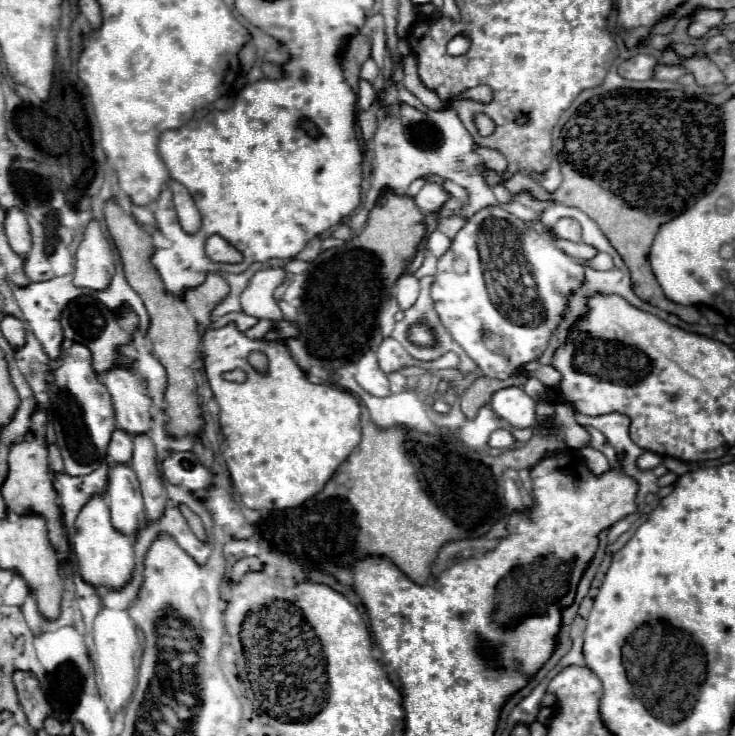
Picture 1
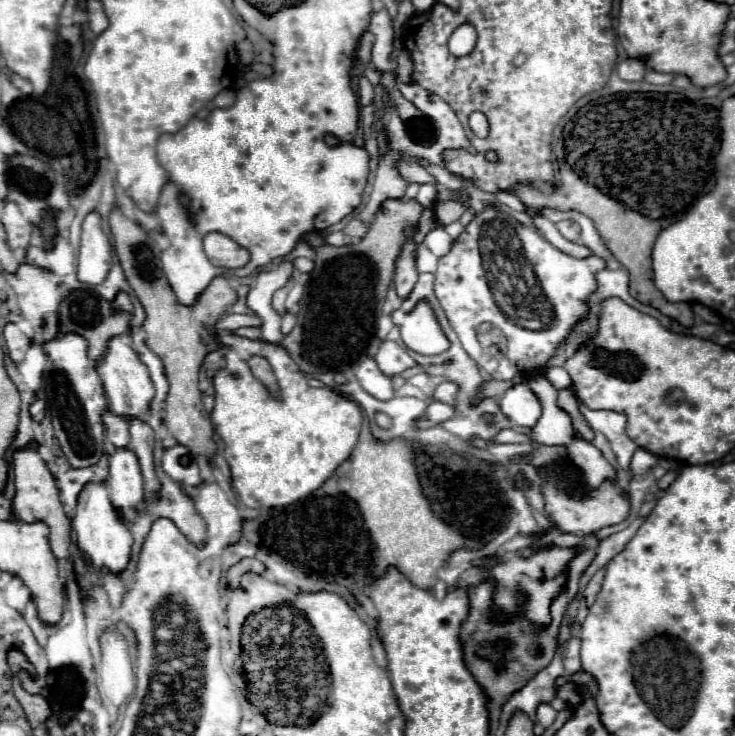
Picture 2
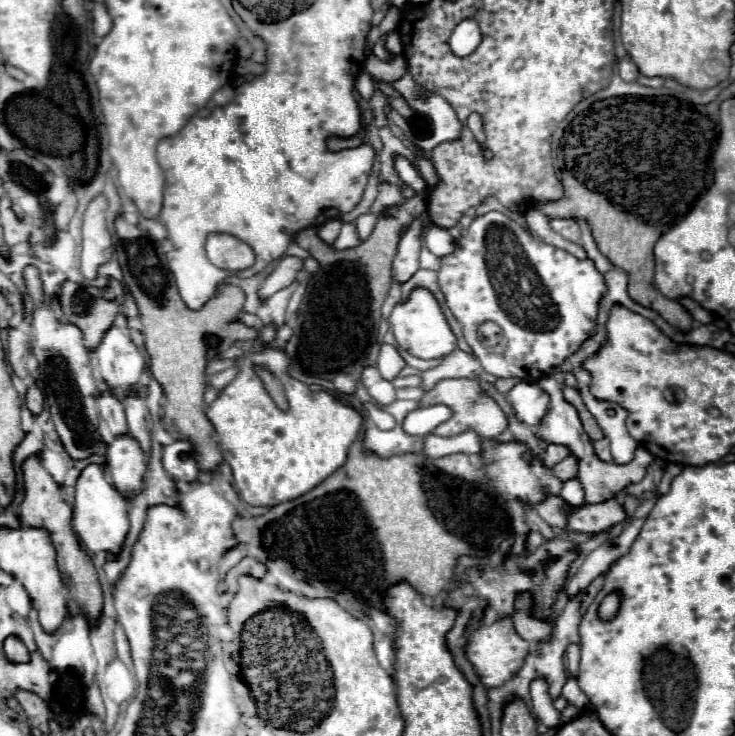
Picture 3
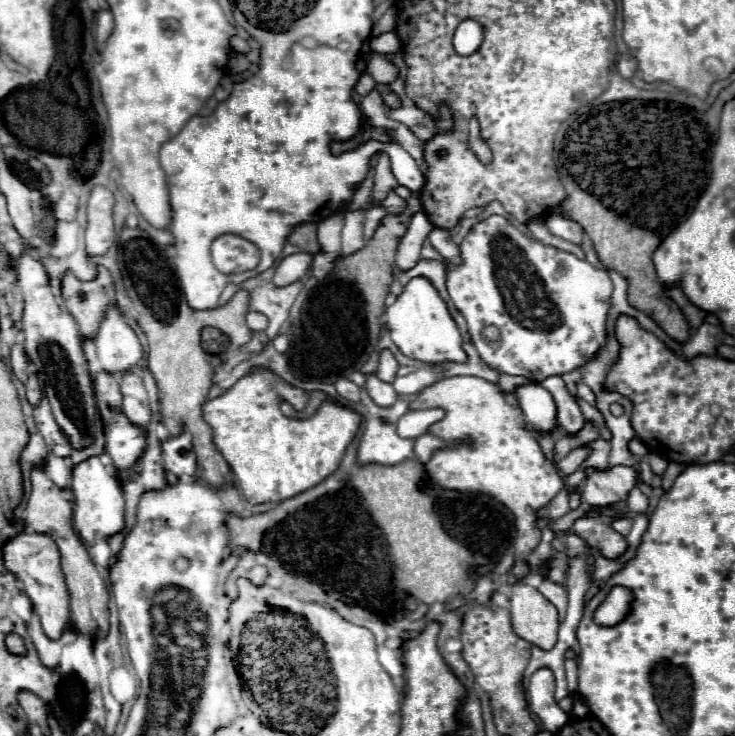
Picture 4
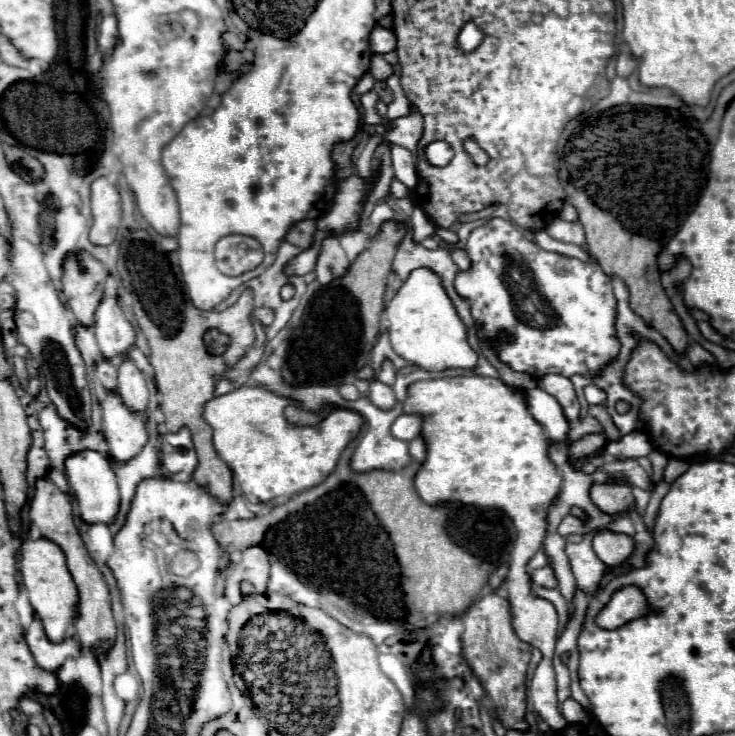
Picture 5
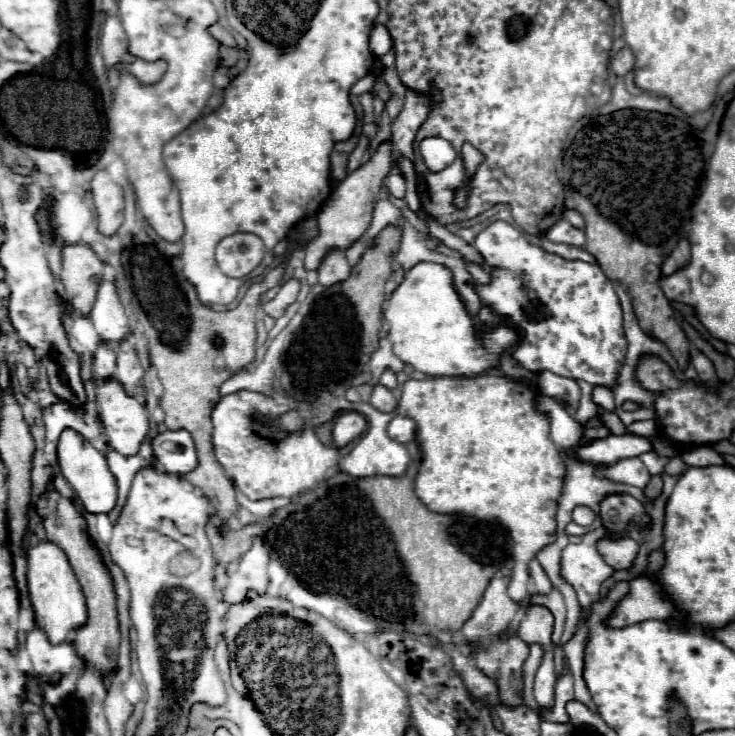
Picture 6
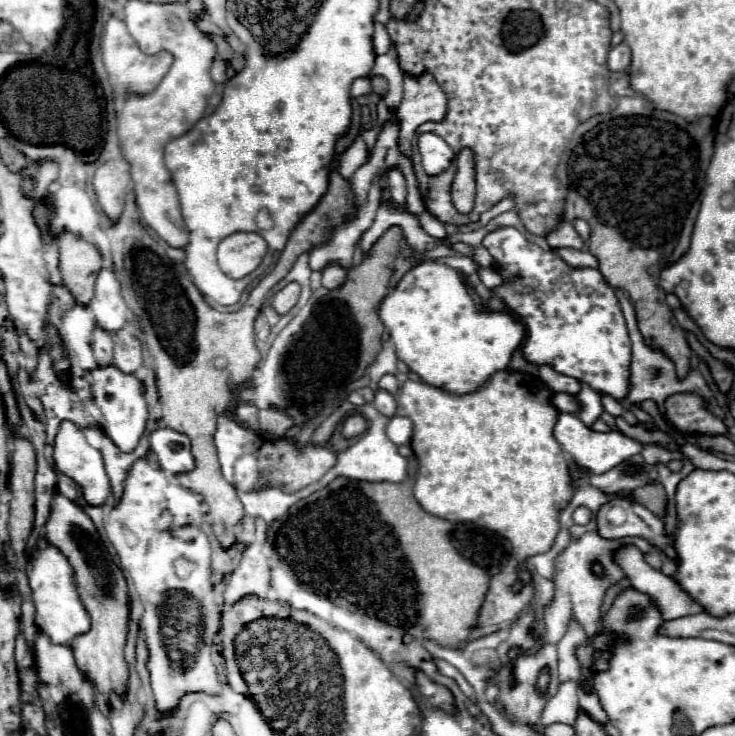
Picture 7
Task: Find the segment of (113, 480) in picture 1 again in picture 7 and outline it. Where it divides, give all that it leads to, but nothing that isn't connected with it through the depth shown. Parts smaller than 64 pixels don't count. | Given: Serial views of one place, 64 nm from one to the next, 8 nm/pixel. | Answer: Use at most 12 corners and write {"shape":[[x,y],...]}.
{"shape":[[118,366],[90,370],[104,430],[132,452],[148,404],[138,376]]}

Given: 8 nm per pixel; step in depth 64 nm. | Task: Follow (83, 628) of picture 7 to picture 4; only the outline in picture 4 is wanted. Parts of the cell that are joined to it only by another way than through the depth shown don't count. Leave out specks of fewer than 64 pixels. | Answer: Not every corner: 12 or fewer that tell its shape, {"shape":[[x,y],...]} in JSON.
{"shape":[[20,534],[4,564],[24,584],[46,636],[70,620],[60,552],[46,534]]}

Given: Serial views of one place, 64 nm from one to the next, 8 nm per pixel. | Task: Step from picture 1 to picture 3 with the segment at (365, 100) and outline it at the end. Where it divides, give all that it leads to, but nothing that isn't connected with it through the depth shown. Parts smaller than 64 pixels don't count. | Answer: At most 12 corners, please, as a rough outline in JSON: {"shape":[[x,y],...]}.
{"shape":[[368,72],[356,80],[356,90],[362,100],[370,100],[374,80]]}

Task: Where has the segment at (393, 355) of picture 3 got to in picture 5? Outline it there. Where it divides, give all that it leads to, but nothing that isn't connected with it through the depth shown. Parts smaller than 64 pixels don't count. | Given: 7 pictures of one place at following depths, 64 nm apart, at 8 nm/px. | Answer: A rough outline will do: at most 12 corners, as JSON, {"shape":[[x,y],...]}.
{"shape":[[384,362],[378,380],[392,386],[396,370],[392,362]]}

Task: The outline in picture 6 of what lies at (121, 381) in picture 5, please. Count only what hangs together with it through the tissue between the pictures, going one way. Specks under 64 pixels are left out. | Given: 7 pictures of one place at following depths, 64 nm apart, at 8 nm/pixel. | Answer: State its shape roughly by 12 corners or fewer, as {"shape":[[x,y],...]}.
{"shape":[[128,340],[118,344],[116,378],[128,394],[138,396],[144,376]]}

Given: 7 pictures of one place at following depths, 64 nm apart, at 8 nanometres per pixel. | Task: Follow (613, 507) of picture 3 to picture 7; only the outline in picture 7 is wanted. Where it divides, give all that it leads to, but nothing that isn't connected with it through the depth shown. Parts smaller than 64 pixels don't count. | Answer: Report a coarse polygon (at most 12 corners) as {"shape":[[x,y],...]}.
{"shape":[[636,546],[616,552],[632,588],[656,598],[662,620],[702,612]]}

